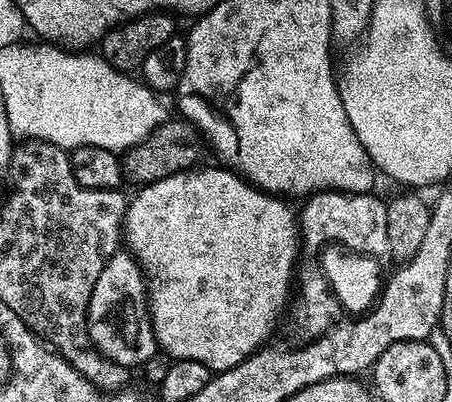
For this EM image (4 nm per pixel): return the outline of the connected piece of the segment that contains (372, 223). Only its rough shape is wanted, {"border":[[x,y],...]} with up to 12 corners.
{"border":[[368,193],[313,194],[300,209],[300,249],[374,241],[390,253],[387,202]]}

